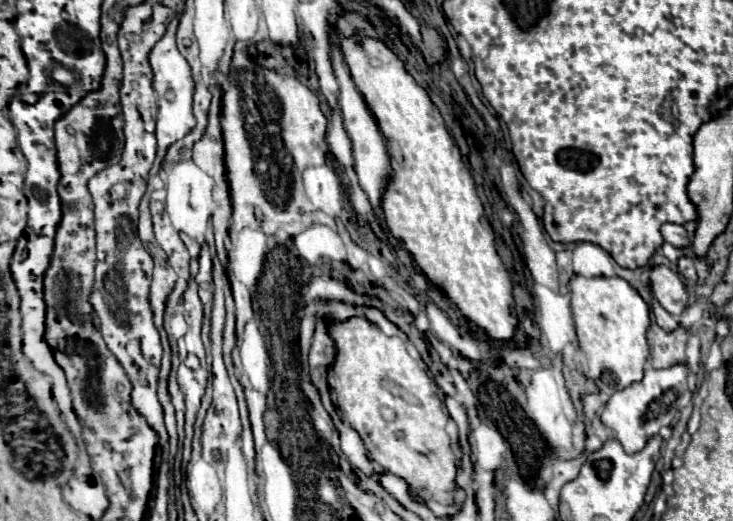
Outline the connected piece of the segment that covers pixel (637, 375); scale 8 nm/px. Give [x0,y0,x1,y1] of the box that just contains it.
[570,276,650,394]

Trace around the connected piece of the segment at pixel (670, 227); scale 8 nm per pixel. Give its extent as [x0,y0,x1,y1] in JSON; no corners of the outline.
[662,224,692,248]

